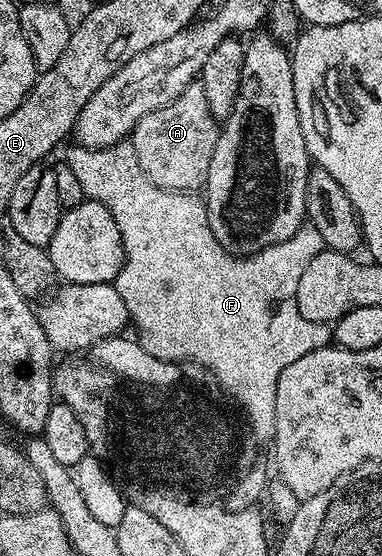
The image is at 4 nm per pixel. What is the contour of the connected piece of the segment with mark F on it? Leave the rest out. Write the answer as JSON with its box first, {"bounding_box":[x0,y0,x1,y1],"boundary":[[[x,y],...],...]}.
{"bounding_box":[63,142,331,449],"boundary":[[[122,142],[111,145],[109,148],[73,146],[73,149],[66,156],[63,156],[63,160],[64,163],[71,166],[71,171],[75,174],[75,178],[79,178],[86,197],[91,200],[98,200],[111,214],[111,218],[115,218],[115,226],[119,226],[119,234],[123,238],[123,246],[125,247],[125,265],[119,270],[115,285],[119,292],[119,297],[123,298],[123,303],[129,311],[132,327],[137,327],[138,334],[136,333],[136,335],[139,337],[143,350],[147,350],[147,354],[155,354],[155,358],[163,358],[174,362],[194,360],[195,363],[202,364],[222,384],[218,385],[232,397],[236,407],[240,411],[241,408],[245,411],[243,419],[249,423],[245,449],[266,449],[272,443],[273,435],[275,434],[275,386],[279,382],[279,374],[283,374],[283,370],[287,370],[287,366],[291,366],[291,362],[303,358],[303,354],[309,354],[311,350],[326,347],[331,340],[329,324],[309,322],[306,318],[301,317],[296,306],[296,291],[299,278],[302,277],[303,270],[310,265],[311,258],[314,258],[325,248],[323,238],[319,238],[319,230],[315,230],[313,224],[306,222],[302,224],[299,230],[295,230],[295,234],[291,234],[291,238],[287,238],[287,242],[272,244],[267,246],[262,252],[256,252],[253,256],[238,258],[232,256],[227,250],[223,250],[223,246],[219,246],[215,234],[211,234],[209,215],[204,203],[198,197],[196,200],[196,195],[187,192],[171,192],[167,188],[160,188],[159,185],[149,182],[139,166],[132,143]]]}

